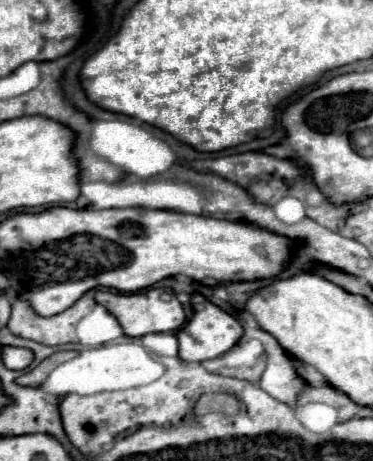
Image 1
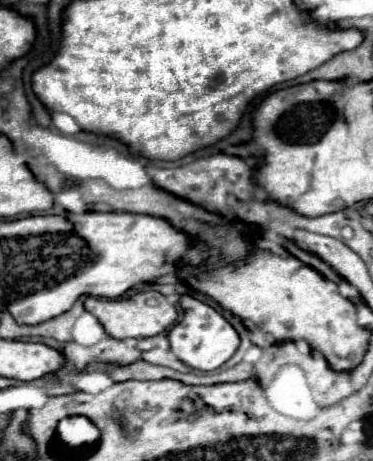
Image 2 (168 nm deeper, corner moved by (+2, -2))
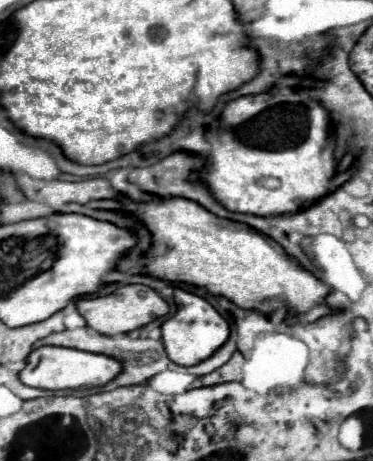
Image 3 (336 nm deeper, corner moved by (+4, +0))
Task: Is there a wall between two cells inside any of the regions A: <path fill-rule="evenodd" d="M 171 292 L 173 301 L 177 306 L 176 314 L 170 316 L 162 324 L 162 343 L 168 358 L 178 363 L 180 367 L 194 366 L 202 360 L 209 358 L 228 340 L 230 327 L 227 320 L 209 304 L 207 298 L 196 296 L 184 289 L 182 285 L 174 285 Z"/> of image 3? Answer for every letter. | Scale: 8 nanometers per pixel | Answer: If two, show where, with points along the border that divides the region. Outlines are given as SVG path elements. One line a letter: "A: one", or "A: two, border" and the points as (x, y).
A: one

